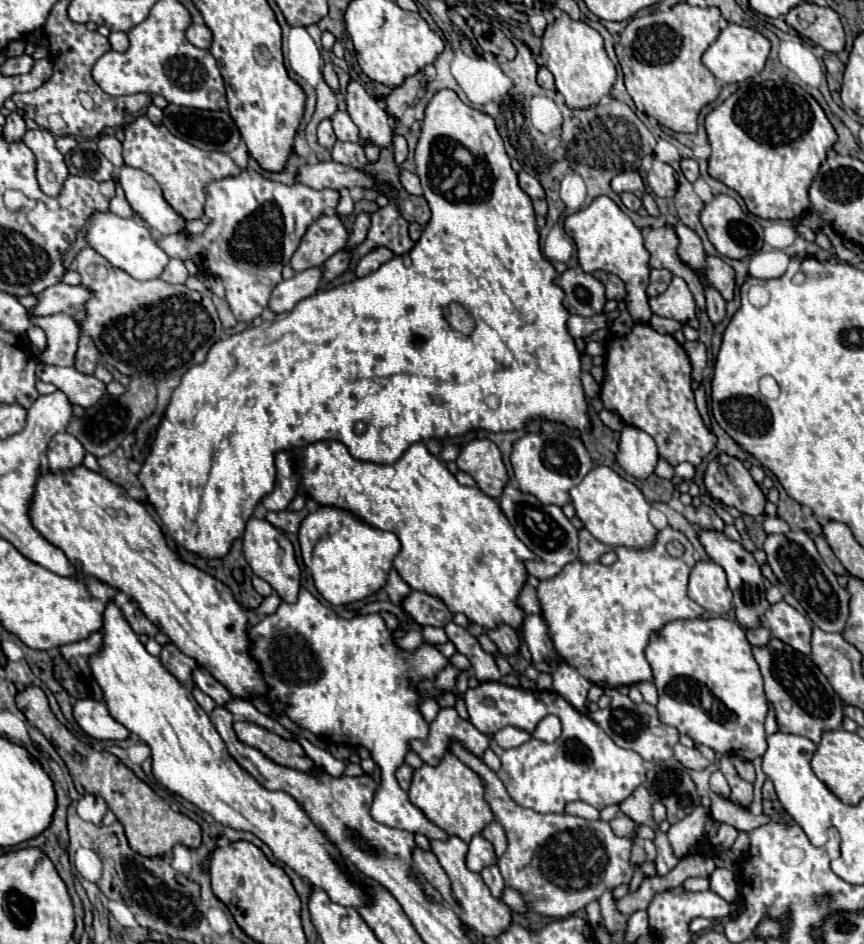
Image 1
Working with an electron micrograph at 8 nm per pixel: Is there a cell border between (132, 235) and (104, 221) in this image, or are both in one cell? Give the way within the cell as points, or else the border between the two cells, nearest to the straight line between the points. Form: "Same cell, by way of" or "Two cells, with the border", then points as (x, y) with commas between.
Same cell, by way of (118, 234)

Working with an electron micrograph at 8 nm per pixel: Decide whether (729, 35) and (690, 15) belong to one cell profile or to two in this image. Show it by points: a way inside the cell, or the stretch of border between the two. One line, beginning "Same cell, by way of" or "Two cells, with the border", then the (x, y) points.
Two cells, with the border (722, 86), (717, 83), (716, 77), (712, 72), (704, 66), (702, 56), (708, 49), (708, 46), (713, 44), (716, 38), (718, 38), (723, 24)

